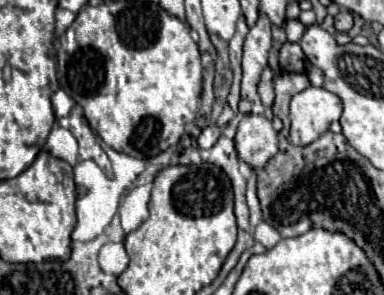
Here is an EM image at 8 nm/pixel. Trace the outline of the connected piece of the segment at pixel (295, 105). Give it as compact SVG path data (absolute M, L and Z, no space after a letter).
M308 87L296 93L290 101L290 141L294 145L308 145L316 141L330 123L340 119L342 101L324 87Z

